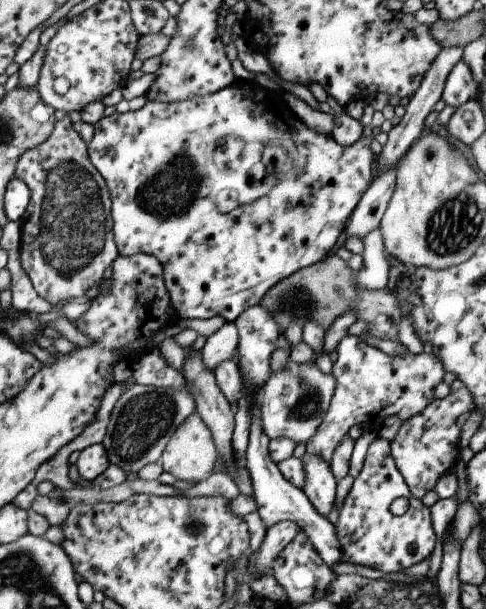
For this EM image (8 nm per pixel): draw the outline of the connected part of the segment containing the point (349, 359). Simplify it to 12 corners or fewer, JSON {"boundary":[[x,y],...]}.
{"boundary":[[344,335],[336,386],[305,454],[328,466],[350,426],[375,430],[433,399],[432,352],[388,356]]}

